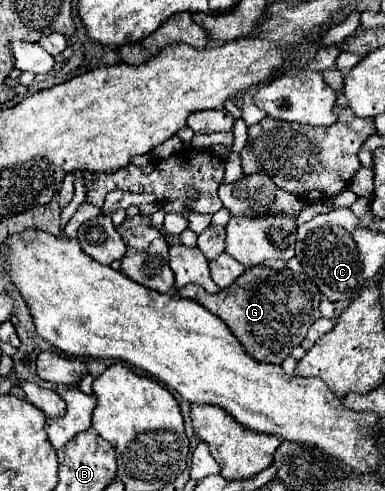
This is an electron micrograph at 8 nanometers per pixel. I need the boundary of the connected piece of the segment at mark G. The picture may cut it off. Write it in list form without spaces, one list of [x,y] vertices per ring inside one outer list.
[[[257,266],[245,270],[245,274],[241,274],[229,288],[217,294],[207,294],[197,284],[189,284],[175,294],[181,298],[193,298],[211,314],[219,316],[229,326],[233,336],[243,344],[249,356],[269,364],[281,364],[291,350],[303,342],[309,326],[321,318],[321,292],[303,272],[273,272],[265,266]]]

